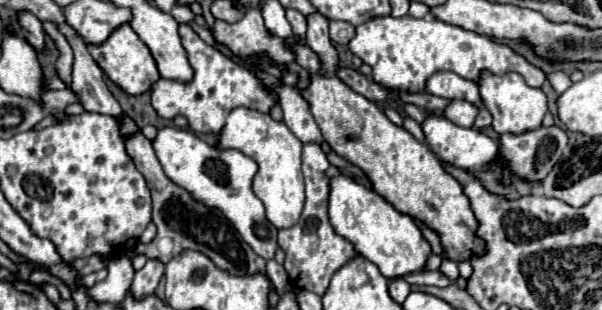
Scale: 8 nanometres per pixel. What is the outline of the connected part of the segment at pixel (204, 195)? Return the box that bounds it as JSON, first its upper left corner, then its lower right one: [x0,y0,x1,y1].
[153,128,277,260]

